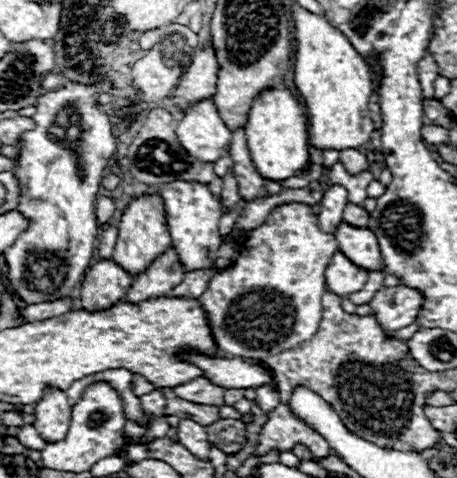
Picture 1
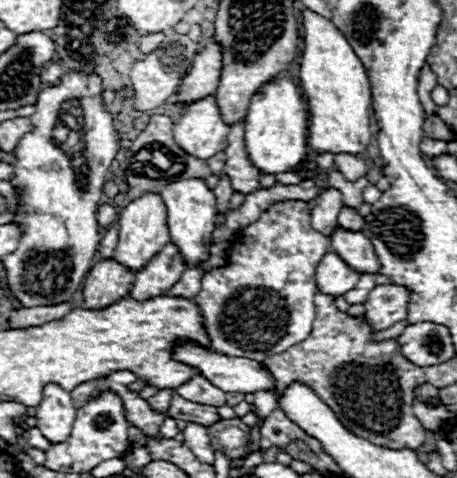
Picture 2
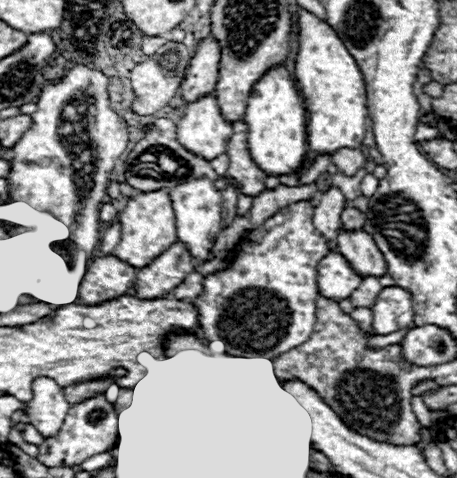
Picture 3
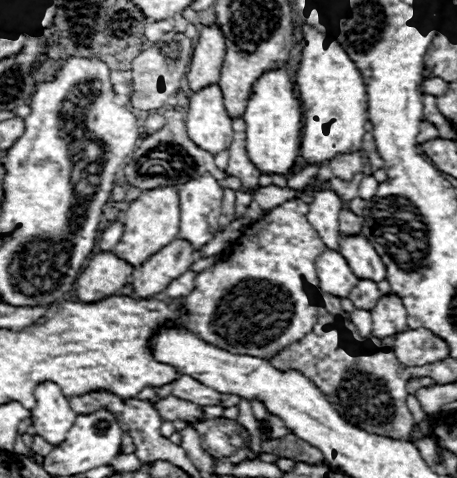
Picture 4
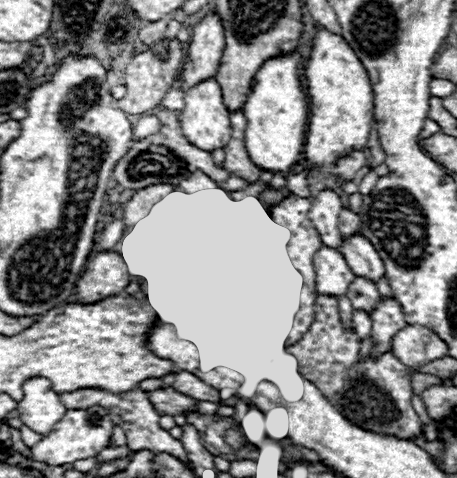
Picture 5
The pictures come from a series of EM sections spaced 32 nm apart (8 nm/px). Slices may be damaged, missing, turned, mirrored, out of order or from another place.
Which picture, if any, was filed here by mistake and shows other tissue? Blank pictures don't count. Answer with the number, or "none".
none

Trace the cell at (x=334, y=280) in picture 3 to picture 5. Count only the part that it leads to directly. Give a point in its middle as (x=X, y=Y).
(x=334, y=276)

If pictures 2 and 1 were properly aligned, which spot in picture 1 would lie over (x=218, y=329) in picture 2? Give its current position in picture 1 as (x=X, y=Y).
(x=218, y=329)

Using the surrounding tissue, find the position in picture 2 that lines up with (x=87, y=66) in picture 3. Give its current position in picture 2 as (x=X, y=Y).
(x=83, y=65)

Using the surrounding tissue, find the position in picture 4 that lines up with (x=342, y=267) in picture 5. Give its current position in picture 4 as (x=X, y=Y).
(x=343, y=270)

